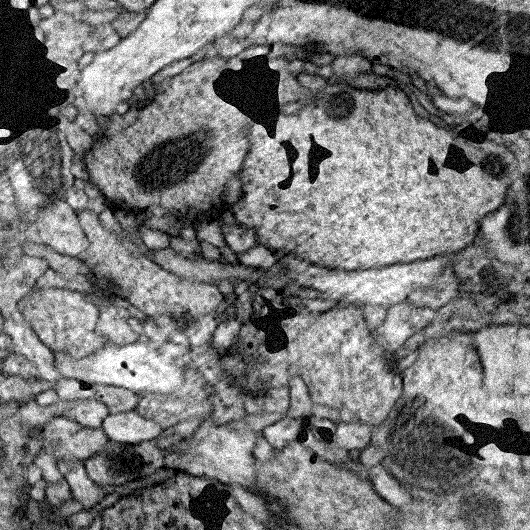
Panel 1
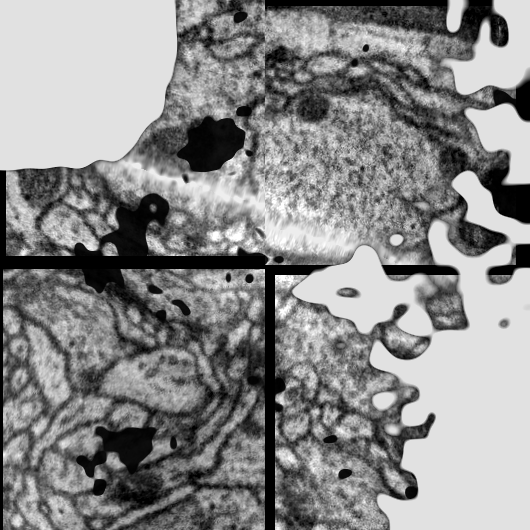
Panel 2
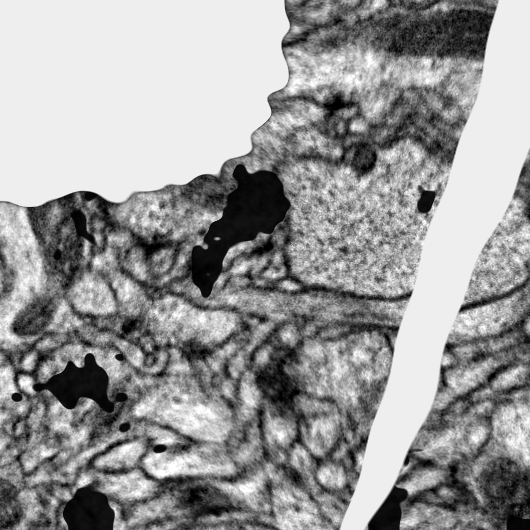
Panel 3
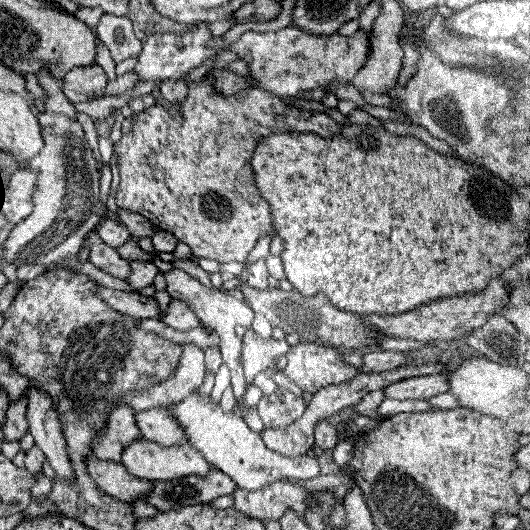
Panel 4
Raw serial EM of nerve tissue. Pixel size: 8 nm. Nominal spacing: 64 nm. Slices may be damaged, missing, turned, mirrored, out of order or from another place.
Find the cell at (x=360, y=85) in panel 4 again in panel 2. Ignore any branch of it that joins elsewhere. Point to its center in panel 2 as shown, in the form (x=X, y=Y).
(x=322, y=66)

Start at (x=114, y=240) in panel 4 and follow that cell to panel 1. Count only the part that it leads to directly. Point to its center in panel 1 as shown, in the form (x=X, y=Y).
(x=78, y=199)

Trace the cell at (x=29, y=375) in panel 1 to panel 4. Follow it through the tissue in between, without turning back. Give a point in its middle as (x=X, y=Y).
(x=0, y=406)

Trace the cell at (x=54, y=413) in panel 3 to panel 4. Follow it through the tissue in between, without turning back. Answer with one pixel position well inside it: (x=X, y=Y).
(x=45, y=422)

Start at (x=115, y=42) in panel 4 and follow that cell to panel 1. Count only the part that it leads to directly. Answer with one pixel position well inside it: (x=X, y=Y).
(x=104, y=39)

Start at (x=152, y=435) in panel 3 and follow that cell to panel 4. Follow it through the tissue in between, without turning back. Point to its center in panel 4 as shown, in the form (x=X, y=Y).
(x=156, y=426)

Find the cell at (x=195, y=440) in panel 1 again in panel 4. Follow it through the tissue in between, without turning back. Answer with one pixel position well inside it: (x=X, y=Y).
(x=272, y=502)

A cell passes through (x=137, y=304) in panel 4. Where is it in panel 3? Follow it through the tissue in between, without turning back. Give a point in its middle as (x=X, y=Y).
(x=44, y=238)

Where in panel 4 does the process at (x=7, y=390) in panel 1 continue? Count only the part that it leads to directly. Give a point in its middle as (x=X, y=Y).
(x=17, y=424)

